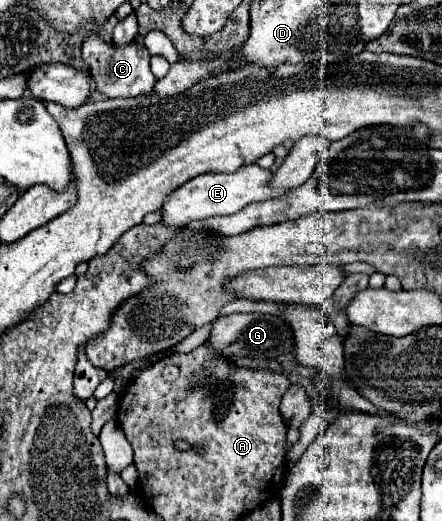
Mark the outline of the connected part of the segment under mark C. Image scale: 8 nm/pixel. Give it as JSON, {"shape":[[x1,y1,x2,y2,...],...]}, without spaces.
{"shape":[[90,33,88,41,82,47,82,57,96,81,96,87,110,99,148,95,154,89,156,77,150,71,150,53,146,47,138,43,130,43,126,47,114,47,112,43,104,43,96,33]]}

